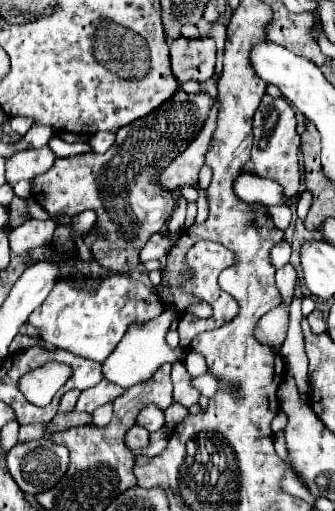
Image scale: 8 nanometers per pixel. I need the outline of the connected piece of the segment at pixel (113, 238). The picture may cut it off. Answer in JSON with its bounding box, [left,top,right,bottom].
[31,88,215,272]

